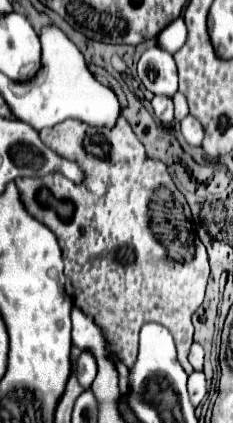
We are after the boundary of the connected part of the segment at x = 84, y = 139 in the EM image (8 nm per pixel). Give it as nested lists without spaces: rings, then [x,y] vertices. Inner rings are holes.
[[[124,116],[118,118],[116,126],[112,130],[102,126],[88,126],[80,120],[64,120],[52,128],[40,130],[40,138],[46,146],[50,146],[60,156],[76,162],[80,168],[84,168],[84,182],[76,184],[62,174],[50,174],[42,178],[16,178],[16,186],[20,190],[20,198],[26,204],[26,210],[46,224],[58,238],[58,244],[62,246],[62,256],[66,264],[66,276],[72,284],[72,300],[76,308],[82,308],[96,324],[100,324],[104,330],[104,338],[110,344],[112,354],[126,364],[128,368],[134,364],[138,354],[138,332],[146,322],[158,322],[166,328],[170,328],[176,348],[178,348],[178,362],[186,370],[186,374],[192,372],[192,366],[188,362],[188,350],[192,344],[192,314],[198,310],[198,306],[204,300],[204,288],[210,274],[208,268],[208,256],[206,248],[196,252],[196,256],[190,262],[176,262],[168,258],[166,248],[154,238],[154,234],[148,228],[148,202],[156,188],[160,186],[172,186],[172,178],[166,170],[166,166],[160,160],[150,160],[144,154],[142,142],[132,132],[128,120]]]

